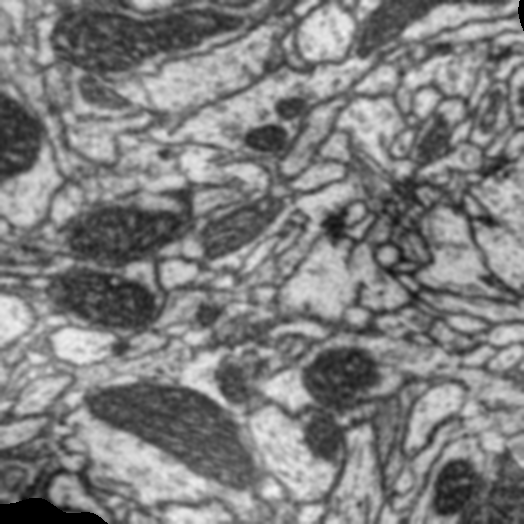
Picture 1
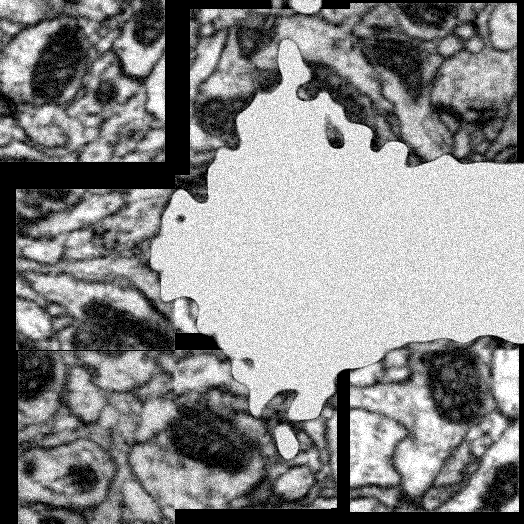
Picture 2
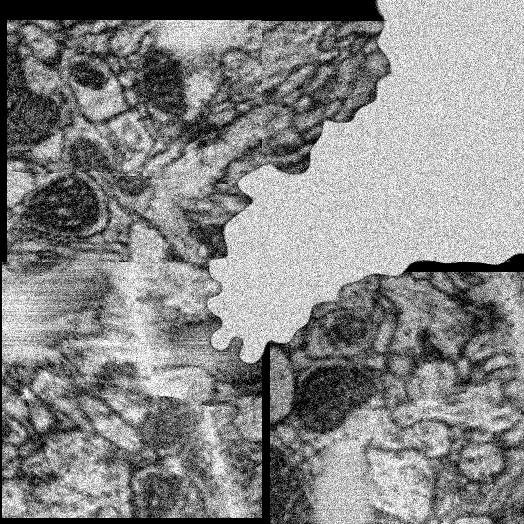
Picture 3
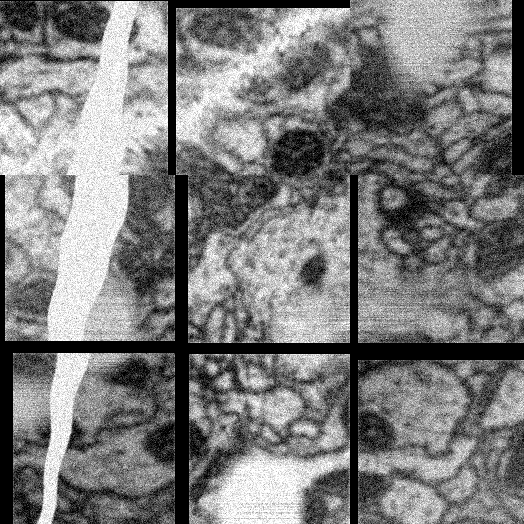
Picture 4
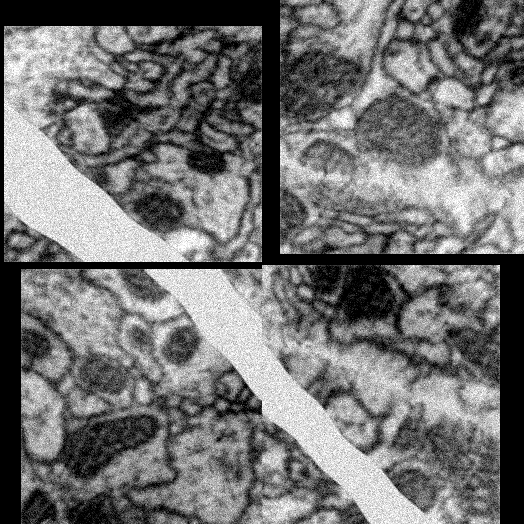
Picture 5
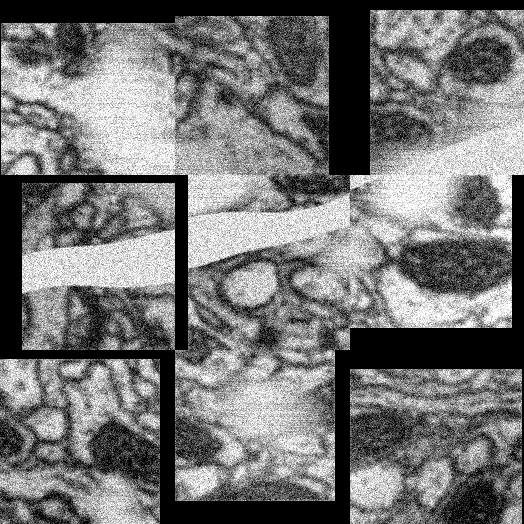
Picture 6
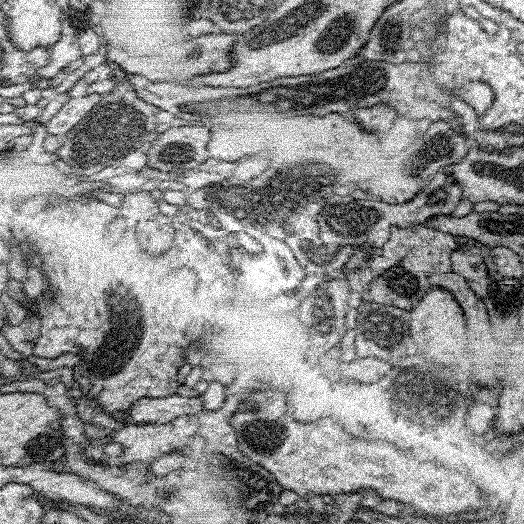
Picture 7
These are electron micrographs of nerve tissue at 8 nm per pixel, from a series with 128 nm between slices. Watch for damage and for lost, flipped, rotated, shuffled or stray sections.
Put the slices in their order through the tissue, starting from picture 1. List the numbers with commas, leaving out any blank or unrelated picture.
1, 6, 2, 3, 5, 4, 7

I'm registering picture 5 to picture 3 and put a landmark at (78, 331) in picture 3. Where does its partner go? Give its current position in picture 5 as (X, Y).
(374, 348)

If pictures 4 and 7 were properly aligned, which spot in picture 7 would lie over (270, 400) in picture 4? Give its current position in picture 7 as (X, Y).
(168, 428)

